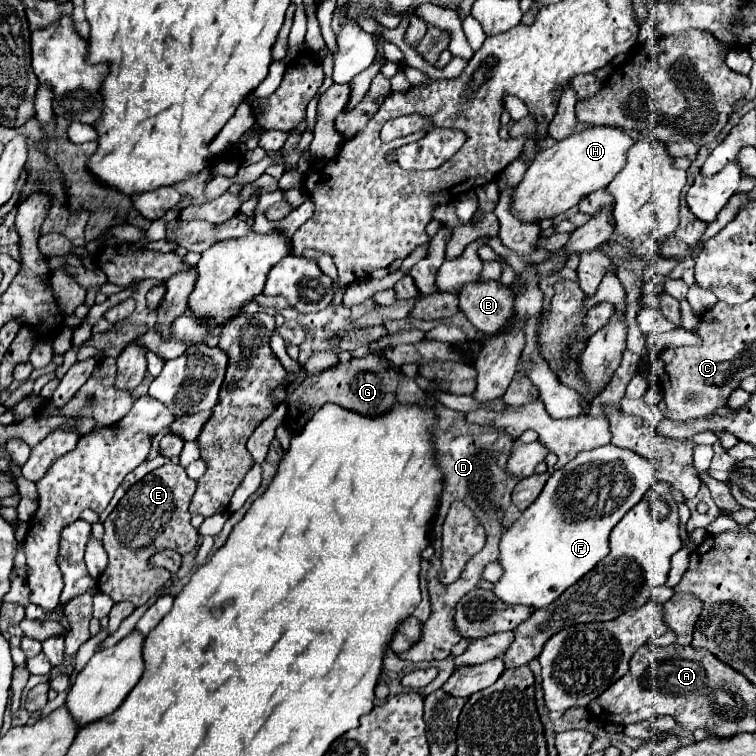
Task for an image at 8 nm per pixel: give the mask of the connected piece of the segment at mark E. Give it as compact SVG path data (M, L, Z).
M164 464L156 470L152 470L150 474L146 474L140 482L136 482L132 488L128 488L128 492L122 496L122 500L118 502L118 506L108 514L108 518L104 520L104 550L108 552L108 568L104 570L104 574L98 580L98 588L100 592L106 592L114 602L122 602L128 600L134 606L142 606L150 596L154 596L154 592L158 592L166 580L160 580L160 568L154 568L150 564L150 558L166 548L178 550L180 554L192 552L198 544L198 530L190 524L190 512L188 512L188 504L194 496L196 490L196 482L192 478L188 478L186 470L180 464Z

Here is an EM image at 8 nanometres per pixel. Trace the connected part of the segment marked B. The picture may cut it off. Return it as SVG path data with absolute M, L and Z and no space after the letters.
M498 282L464 284L458 300L466 318L484 334L500 334L512 324L512 290Z

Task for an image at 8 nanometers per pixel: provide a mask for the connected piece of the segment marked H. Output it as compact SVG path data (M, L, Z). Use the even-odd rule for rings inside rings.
M594 126L556 142L548 150L538 150L522 182L516 184L512 192L512 214L520 222L542 222L570 210L584 196L604 188L608 180L612 180L622 170L626 150L632 146L632 142L634 140L620 128Z

